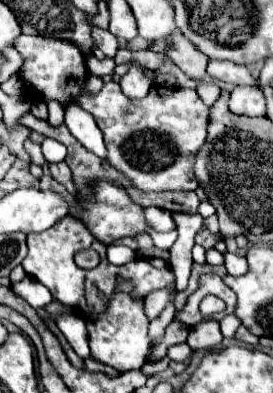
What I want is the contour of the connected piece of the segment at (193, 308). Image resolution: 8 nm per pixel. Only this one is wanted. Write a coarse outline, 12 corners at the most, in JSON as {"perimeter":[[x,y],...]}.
{"perimeter":[[193,292],[183,312],[175,320],[195,326],[205,316],[199,312],[199,304],[209,292]]}

